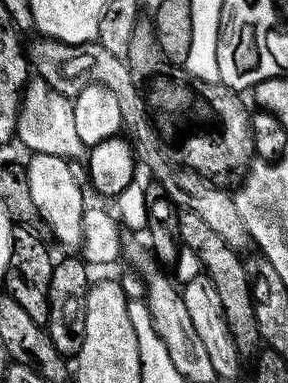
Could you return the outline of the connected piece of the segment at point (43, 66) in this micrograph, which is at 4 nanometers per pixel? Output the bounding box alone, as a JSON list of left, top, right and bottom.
[28,38,251,250]

